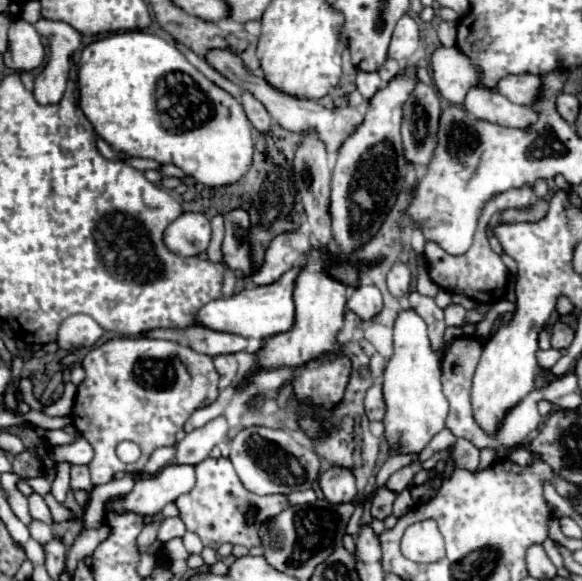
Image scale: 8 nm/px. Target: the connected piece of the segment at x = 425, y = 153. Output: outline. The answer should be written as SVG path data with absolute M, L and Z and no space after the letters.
M422 82L404 104L402 122L402 142L404 158L416 166L428 166L432 160L432 150L436 148L436 130L440 128L440 96L436 88Z

